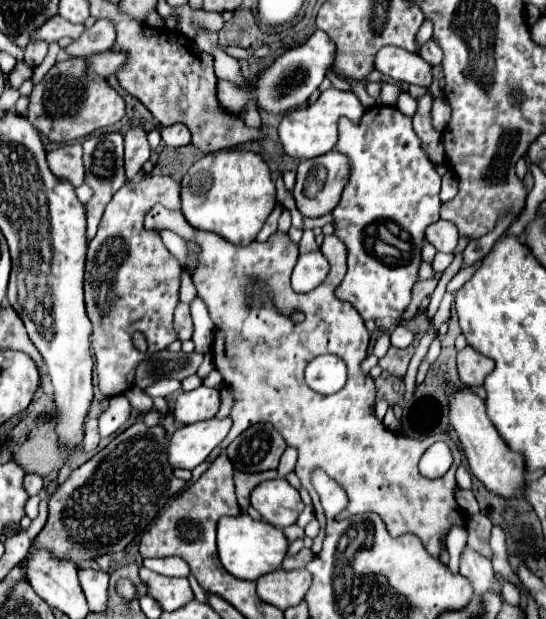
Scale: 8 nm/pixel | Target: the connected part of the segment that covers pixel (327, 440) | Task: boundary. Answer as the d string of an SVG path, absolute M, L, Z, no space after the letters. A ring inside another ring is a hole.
M161 204L151 208L145 216L145 228L155 232L171 230L185 242L193 242L201 248L191 280L197 288L197 296L209 306L209 314L215 324L215 370L233 392L233 408L229 414L233 420L231 432L209 454L207 462L215 460L221 450L249 428L249 424L271 422L287 446L293 446L299 452L295 474L299 476L303 488L311 494L317 520L321 524L321 532L313 540L313 554L319 554L323 546L325 512L313 484L309 482L309 472L321 468L347 492L349 498L347 508L337 514L335 520L375 512L383 518L391 536L397 538L401 534L415 534L427 552L433 558L439 558L445 550L449 530L455 524L467 524L467 514L461 512L455 502L455 470L461 464L461 452L449 436L439 434L427 436L425 440L411 440L387 430L375 418L373 378L361 370L361 362L367 356L369 332L355 306L335 296L335 290L347 272L345 244L335 235L324 237L320 250L330 264L329 274L319 288L307 294L297 294L289 284L289 276L295 258L299 258L299 244L291 242L285 232L275 232L265 242L235 246L213 232L193 228L179 210L167 210ZM293 312L303 312L303 322L293 322ZM321 354L339 356L347 364L345 386L329 396L313 392L303 378L305 366ZM437 440L449 444L455 462L445 476L429 480L419 474L417 464L421 454Z

